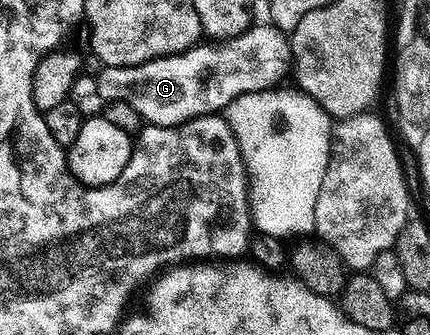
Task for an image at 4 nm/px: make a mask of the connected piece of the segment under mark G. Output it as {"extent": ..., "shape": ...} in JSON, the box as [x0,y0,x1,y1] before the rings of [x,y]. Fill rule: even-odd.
{"extent":[97,25,290,127],"shape":[[[272,25],[257,26],[230,39],[201,41],[177,55],[148,59],[139,65],[102,66],[97,75],[97,91],[105,101],[127,101],[146,124],[154,127],[178,127],[197,115],[224,112],[235,97],[276,88],[280,84],[277,82],[290,72],[286,32]]]}

